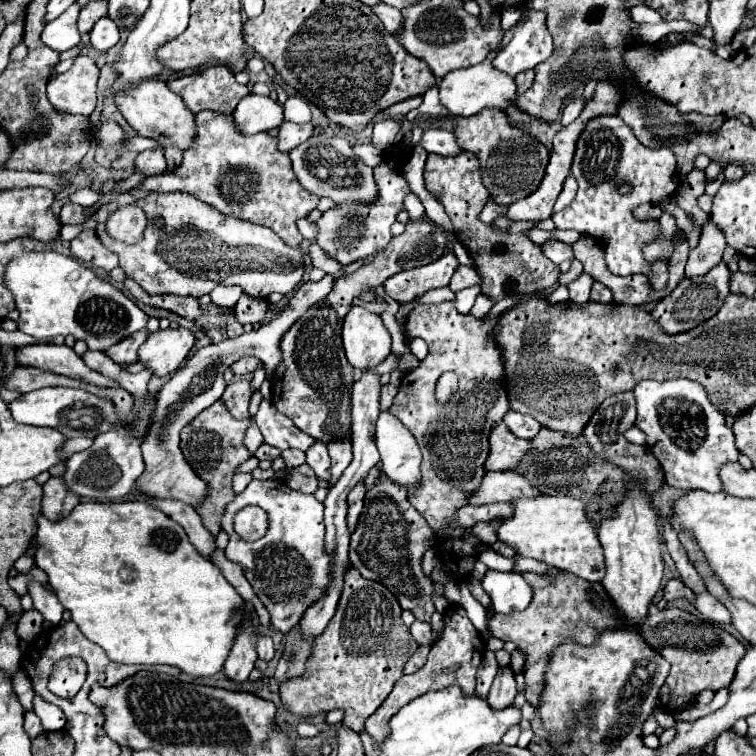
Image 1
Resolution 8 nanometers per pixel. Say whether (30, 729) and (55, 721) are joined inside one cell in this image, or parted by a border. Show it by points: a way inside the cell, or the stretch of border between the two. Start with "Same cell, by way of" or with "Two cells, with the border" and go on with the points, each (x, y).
Two cells, with the border (33, 711), (41, 720), (44, 732)

